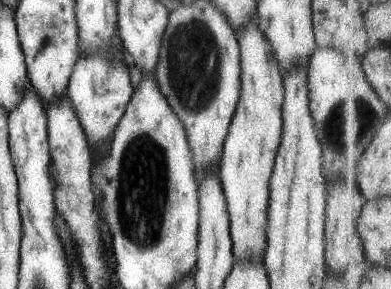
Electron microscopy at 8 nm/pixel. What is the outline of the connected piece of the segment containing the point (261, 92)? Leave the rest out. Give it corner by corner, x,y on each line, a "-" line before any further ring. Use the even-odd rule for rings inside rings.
255,16
248,26
237,34
238,50
240,55
240,96
237,100
233,117
217,161
218,180
221,184
225,200
226,214
230,240
232,243
232,258
234,261
247,261
248,259
261,259
266,250
265,216
269,199
269,180
272,174
276,153
280,144
282,130
281,106
284,98
281,72
274,60
272,49
259,31

